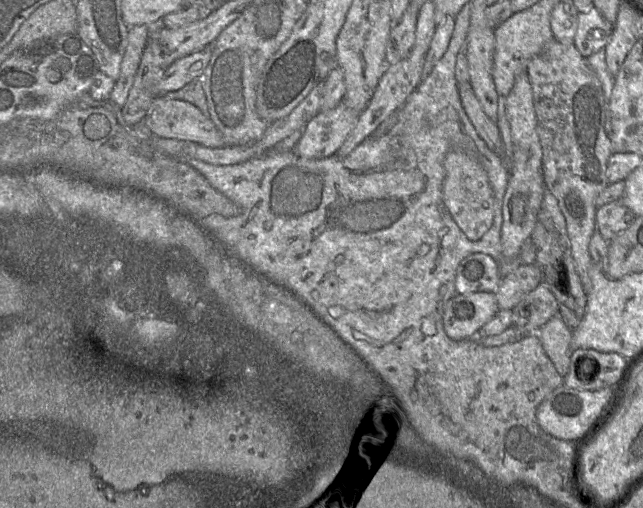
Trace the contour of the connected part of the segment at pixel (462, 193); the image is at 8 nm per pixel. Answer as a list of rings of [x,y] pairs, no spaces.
[[[449,150],[444,159],[443,203],[465,236],[479,240],[491,227],[494,218],[494,194],[488,176],[476,155]]]

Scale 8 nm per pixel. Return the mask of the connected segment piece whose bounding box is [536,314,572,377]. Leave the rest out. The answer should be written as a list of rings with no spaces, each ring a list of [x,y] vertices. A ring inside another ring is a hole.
[[[556,314],[536,334],[557,372],[564,377],[568,372],[572,353],[572,331],[567,327],[560,315]]]

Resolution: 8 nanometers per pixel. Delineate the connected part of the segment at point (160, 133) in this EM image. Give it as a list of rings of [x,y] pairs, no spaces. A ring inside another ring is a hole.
[[[156,96],[145,115],[145,123],[154,128],[152,133],[158,137],[179,137],[181,141],[195,142],[210,148],[225,145],[223,135],[209,116],[183,100]]]

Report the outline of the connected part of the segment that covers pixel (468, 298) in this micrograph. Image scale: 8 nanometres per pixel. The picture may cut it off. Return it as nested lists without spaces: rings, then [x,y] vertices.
[[[456,293],[444,307],[444,331],[453,340],[478,338],[478,331],[498,311],[494,293]]]

